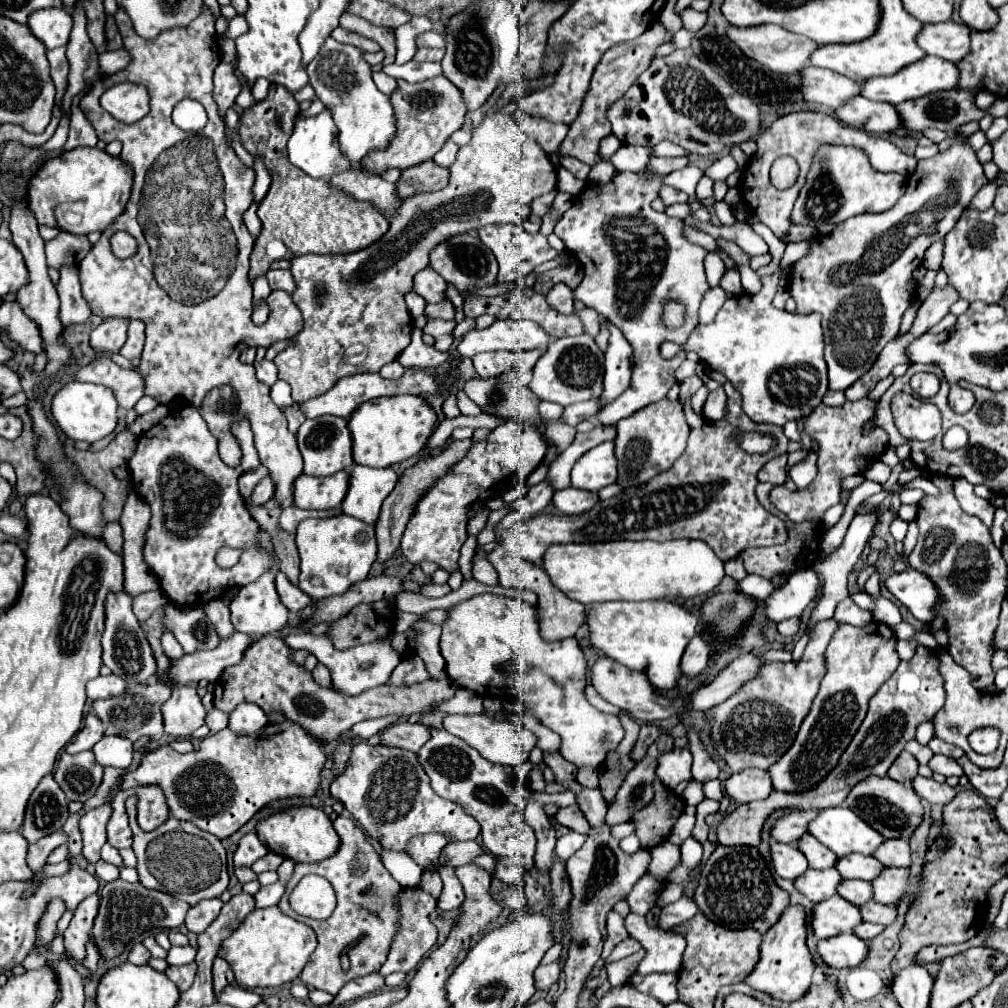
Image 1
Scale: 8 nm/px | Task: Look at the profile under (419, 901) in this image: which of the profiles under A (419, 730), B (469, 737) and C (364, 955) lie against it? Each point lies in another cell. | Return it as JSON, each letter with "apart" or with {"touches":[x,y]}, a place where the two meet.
{"A":"apart","B":"apart","C":{"touches":[395,930]}}

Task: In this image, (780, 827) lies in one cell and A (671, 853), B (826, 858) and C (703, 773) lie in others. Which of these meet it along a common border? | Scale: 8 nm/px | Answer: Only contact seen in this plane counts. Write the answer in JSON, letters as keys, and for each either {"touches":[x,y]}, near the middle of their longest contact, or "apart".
{"A":"apart","B":{"touches":[800,837]},"C":"apart"}

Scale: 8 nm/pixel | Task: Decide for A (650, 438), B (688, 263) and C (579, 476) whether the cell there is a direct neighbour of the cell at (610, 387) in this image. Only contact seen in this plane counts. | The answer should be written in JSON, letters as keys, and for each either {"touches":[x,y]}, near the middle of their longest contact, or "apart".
{"A":"apart","B":{"touches":[632,360]},"C":"apart"}

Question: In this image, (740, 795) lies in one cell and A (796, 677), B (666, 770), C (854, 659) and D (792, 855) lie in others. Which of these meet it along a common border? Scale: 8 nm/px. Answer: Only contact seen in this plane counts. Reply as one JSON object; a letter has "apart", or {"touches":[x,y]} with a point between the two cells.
{"A":{"touches":[750,767]},"B":"apart","C":{"touches":[771,779]},"D":"apart"}

